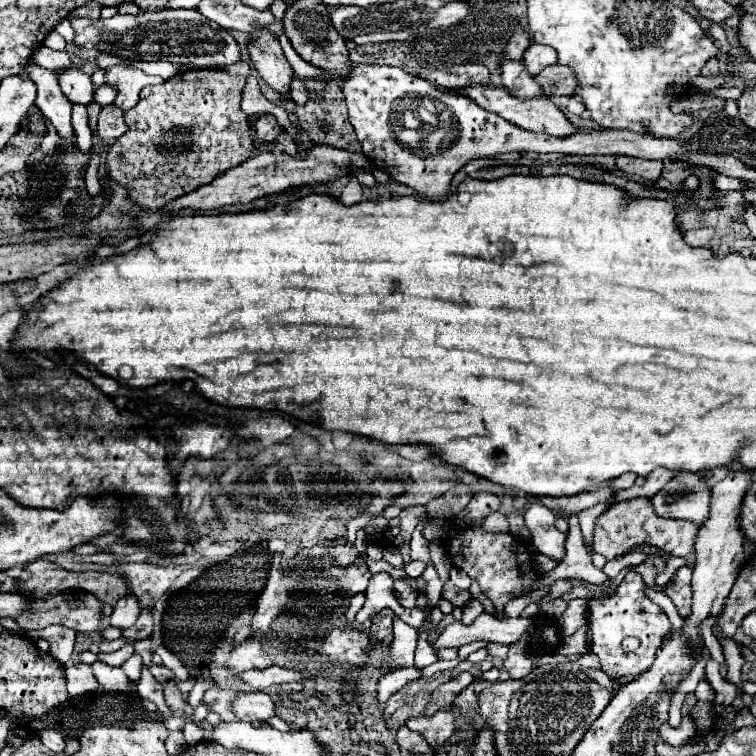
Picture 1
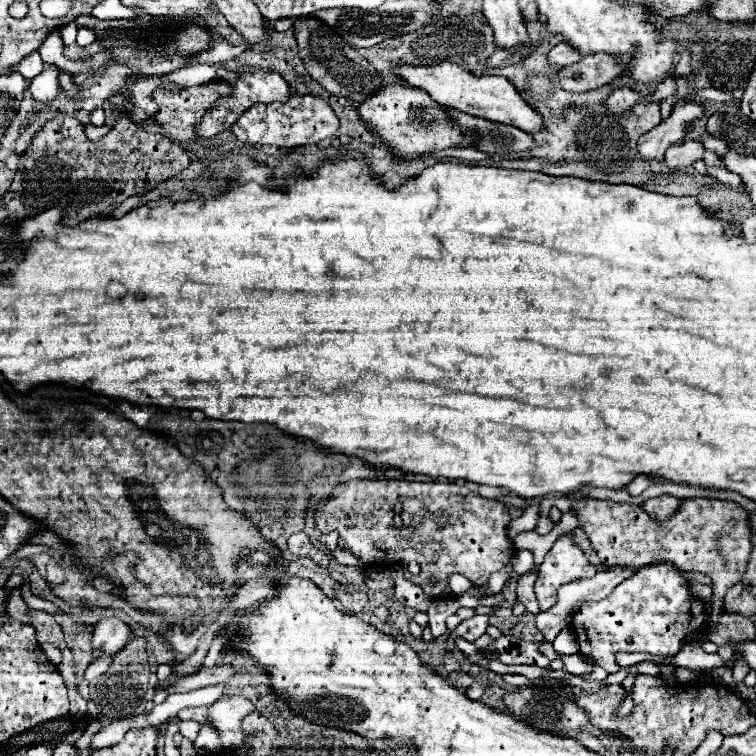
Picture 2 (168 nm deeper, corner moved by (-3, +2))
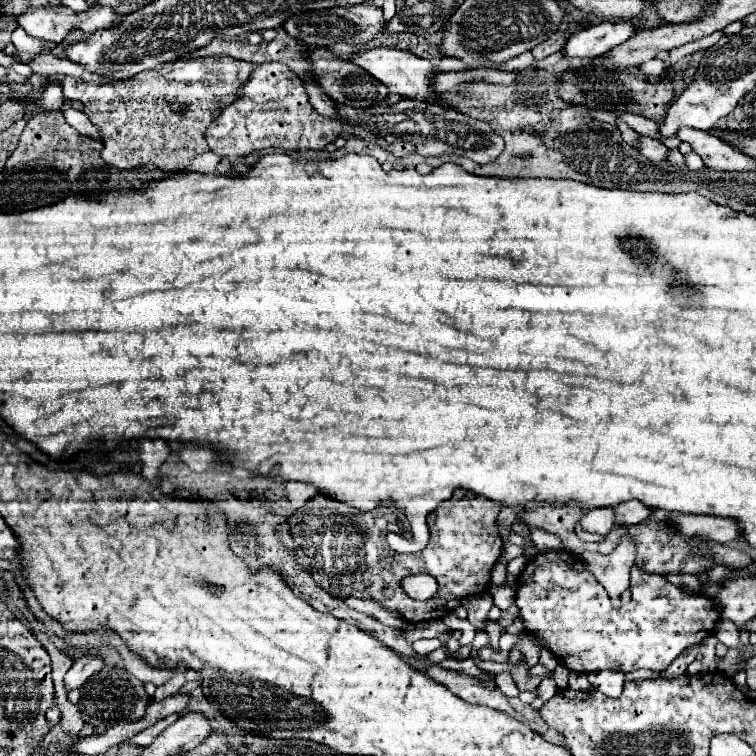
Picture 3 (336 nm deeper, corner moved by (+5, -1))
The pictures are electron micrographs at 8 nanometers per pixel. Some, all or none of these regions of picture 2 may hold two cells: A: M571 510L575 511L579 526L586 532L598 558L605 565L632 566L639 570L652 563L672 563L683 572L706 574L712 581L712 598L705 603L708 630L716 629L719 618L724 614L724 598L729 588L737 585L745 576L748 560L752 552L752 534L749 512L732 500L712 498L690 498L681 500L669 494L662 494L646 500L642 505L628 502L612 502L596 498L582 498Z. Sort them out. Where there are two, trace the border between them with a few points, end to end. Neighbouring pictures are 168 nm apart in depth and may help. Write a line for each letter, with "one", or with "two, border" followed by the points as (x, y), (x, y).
A: two, border (683, 501), (670, 517), (661, 521), (654, 519), (641, 505)

